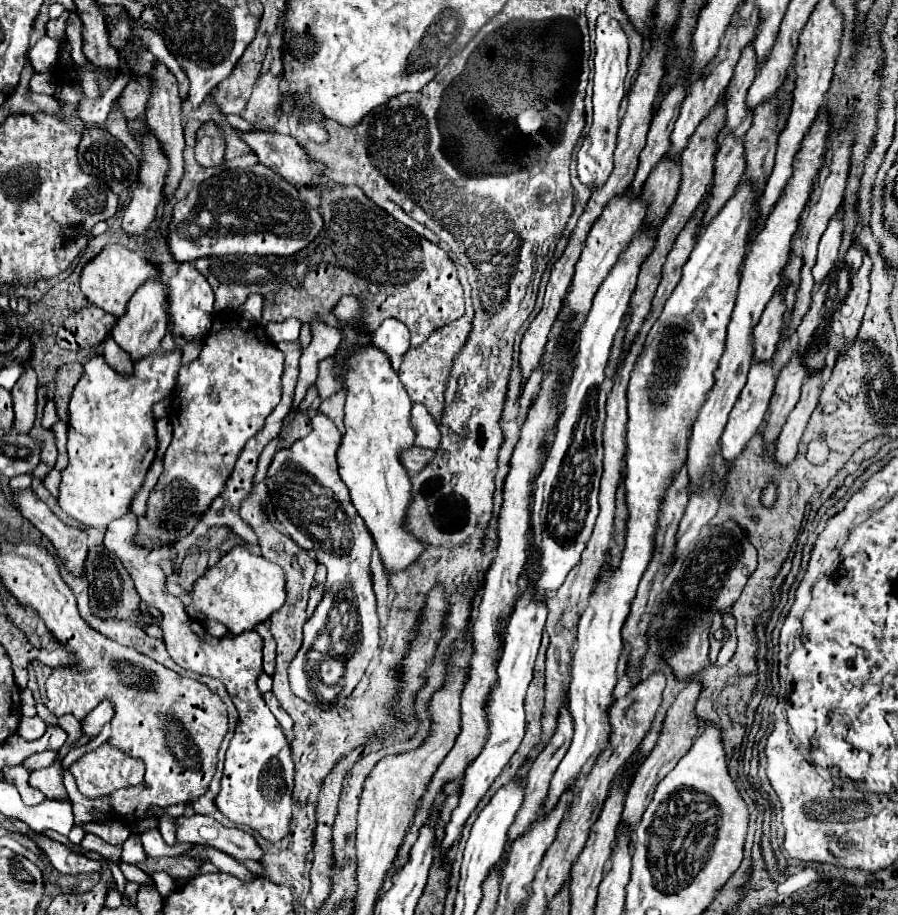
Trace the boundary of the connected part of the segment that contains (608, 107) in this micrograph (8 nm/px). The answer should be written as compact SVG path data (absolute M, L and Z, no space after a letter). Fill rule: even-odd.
M607 15L597 19L597 37L595 37L595 77L593 77L593 125L583 139L583 145L577 153L577 171L581 183L587 187L599 187L607 181L607 175L613 169L613 151L619 129L619 105L625 95L623 79L627 75L627 35L621 25Z

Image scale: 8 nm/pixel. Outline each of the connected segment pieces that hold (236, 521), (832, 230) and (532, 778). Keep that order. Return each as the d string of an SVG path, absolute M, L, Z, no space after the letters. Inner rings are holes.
M293 341L293 343L279 343L277 347L279 347L283 353L285 353L285 349L291 349L291 355L289 355L289 357L285 355L283 399L281 399L281 403L273 409L273 413L265 419L263 429L243 447L243 451L239 453L239 461L237 461L237 465L235 465L235 471L229 475L229 479L227 479L227 483L225 483L225 491L221 491L221 493L215 497L213 505L207 507L207 511L205 511L205 515L203 515L203 523L205 523L207 527L215 527L215 525L227 525L227 527L231 527L241 539L245 539L245 541L249 543L249 549L255 549L255 553L261 551L259 545L257 545L255 533L253 533L253 529L251 529L247 523L241 521L241 517L237 515L237 511L239 511L239 505L243 503L243 499L247 499L247 495L249 495L249 491L251 491L251 481L253 481L253 475L255 475L255 471L257 471L257 459L259 459L261 451L265 449L265 445L267 445L271 439L275 439L275 437L281 433L283 419L285 419L285 415L287 415L289 409L291 409L293 391L295 391L295 383L297 383L297 375L299 375L299 357L301 357L301 345L299 345L299 341ZM289 359L293 359L293 361L289 361Z
M843 205L837 209L835 217L829 221L829 227L825 229L821 243L819 243L819 255L817 255L817 263L813 267L813 279L815 283L821 283L827 273L831 271L835 259L837 259L837 251L841 245L841 235L843 235Z
M567 705L561 709L561 715L559 715L559 719L557 719L557 721L559 721L559 727L557 727L557 731L555 731L555 735L553 735L553 737L551 737L551 741L545 745L545 749L539 753L539 757L533 761L533 765L531 765L531 769L529 769L529 773L527 773L527 777L525 777L525 797L523 797L523 809L519 811L519 815L515 815L515 823L511 823L509 831L507 831L505 851L503 851L503 855L501 855L499 863L497 863L499 873L501 873L503 865L505 865L507 847L509 847L515 839L519 839L521 835L525 835L525 833L527 833L527 829L529 829L529 825L537 819L539 809L543 807L543 801L545 801L545 797L547 797L547 789L549 789L551 775L555 773L555 767L559 765L559 761L563 759L563 755L567 753L567 747L569 747L569 743L571 743L571 737L573 737L573 719L571 719L571 715L569 715Z

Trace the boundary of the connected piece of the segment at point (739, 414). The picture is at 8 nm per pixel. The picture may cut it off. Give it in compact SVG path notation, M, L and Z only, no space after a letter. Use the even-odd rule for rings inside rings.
M769 359L769 363L753 363L753 367L749 371L747 385L743 387L743 391L741 391L741 395L739 395L733 411L729 413L729 423L727 423L727 427L723 431L723 437L721 437L721 453L723 453L723 457L725 457L725 461L729 465L735 461L735 457L743 451L743 447L747 445L747 441L751 439L751 435L763 423L765 413L769 409L769 401L771 401L777 377L779 377L779 373L771 367L771 359Z

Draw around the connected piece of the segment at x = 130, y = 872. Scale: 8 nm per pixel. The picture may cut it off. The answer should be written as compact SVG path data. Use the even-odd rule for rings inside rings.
M122 861L117 864L127 880L136 882L140 885L155 885L153 880L135 865L123 863Z

